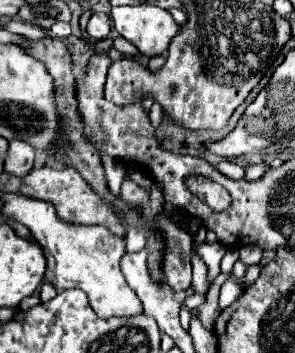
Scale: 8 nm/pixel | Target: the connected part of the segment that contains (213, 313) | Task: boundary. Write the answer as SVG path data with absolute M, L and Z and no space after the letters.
M219 274L219 276L215 278L209 294L207 294L205 304L201 304L201 306L197 306L197 308L191 310L191 316L197 316L207 330L213 330L213 324L215 324L219 312L221 312L221 310L219 310L219 304L217 304L217 298L219 298L219 288L221 288L221 284L223 284L227 278L229 278L229 274Z

